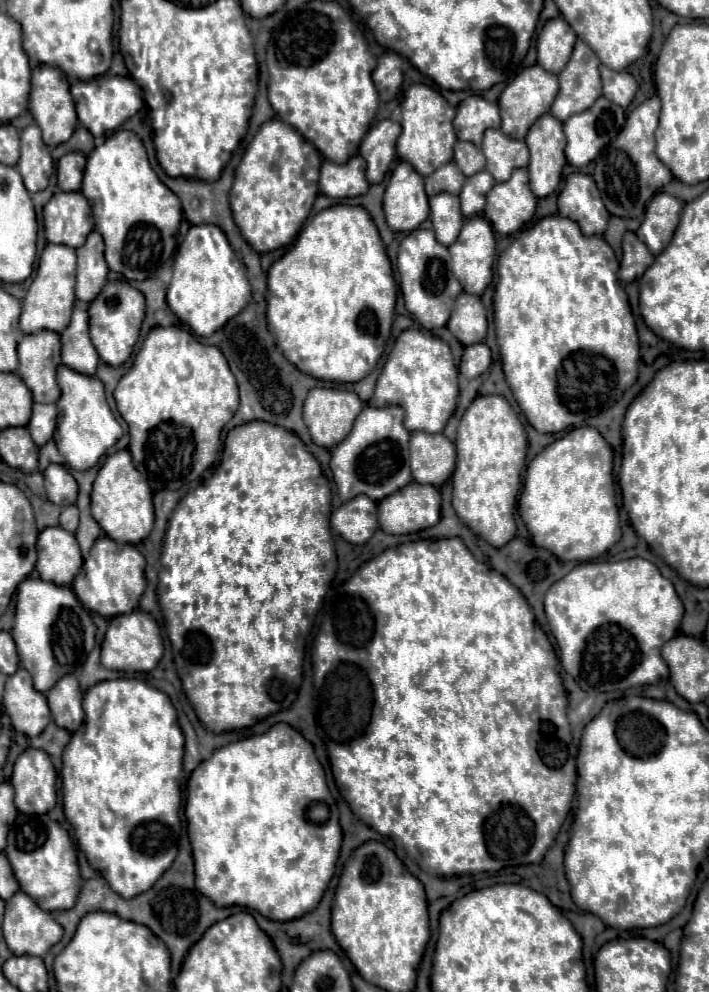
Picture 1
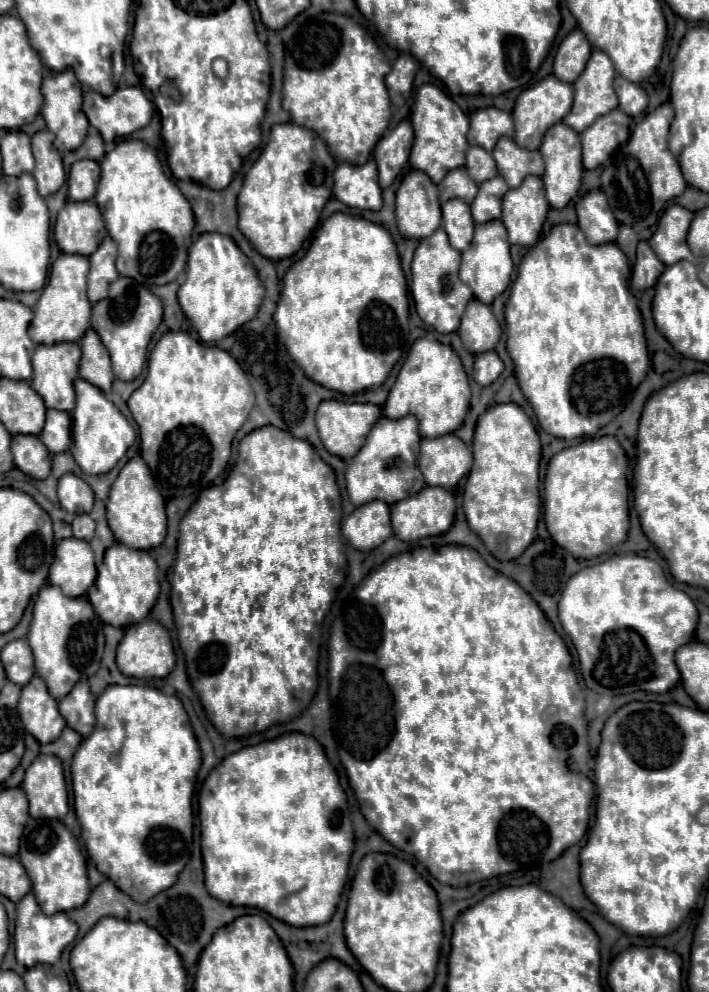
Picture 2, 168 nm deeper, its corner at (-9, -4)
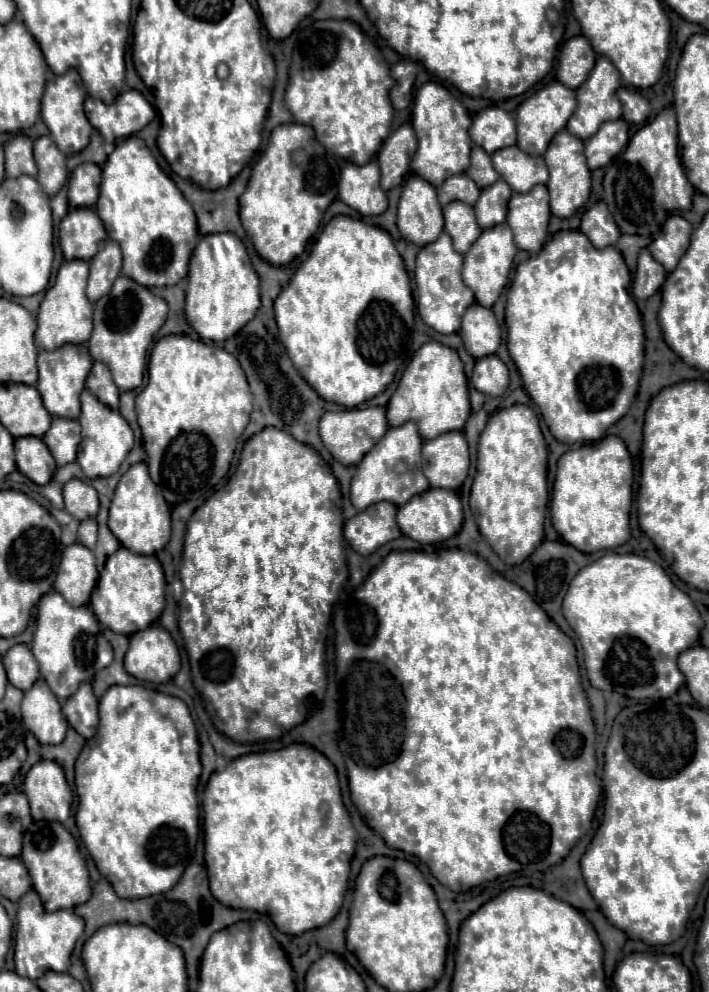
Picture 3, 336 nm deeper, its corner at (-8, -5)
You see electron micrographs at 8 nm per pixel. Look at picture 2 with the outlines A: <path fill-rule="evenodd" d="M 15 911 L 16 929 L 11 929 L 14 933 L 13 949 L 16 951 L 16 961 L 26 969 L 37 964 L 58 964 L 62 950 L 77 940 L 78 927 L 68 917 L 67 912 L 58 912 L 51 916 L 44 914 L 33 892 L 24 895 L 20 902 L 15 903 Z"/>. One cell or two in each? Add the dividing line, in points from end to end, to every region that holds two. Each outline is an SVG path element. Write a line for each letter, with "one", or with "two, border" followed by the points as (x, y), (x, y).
A: one

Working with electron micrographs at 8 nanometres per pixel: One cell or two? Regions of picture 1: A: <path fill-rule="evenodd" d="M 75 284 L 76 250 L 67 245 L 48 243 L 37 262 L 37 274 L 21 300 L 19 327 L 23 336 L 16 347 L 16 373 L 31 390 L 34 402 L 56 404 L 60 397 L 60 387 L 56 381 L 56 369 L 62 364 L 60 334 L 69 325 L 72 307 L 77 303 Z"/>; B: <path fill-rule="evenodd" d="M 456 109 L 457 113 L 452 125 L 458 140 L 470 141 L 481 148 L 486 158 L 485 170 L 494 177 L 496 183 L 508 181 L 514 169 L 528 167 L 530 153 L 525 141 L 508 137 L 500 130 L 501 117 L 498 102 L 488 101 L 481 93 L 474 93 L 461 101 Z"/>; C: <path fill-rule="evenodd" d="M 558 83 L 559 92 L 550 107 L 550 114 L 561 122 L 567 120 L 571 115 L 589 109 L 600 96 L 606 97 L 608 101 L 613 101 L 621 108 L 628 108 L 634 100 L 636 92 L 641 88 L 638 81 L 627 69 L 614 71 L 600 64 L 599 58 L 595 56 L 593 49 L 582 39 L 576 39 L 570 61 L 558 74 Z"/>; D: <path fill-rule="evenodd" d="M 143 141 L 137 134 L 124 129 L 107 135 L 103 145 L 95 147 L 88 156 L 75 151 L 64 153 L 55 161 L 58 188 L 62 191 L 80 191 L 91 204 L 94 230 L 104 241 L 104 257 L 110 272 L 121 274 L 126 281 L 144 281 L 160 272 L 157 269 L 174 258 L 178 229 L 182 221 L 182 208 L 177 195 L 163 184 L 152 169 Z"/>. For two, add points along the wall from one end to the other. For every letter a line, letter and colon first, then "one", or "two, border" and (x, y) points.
A: two, border (59, 334), (44, 329), (23, 335)
B: two, border (499, 129), (488, 128), (483, 133), (480, 146)
C: two, border (600, 64), (598, 70), (602, 95)
D: two, border (86, 156), (81, 185), (79, 187), (80, 190)

